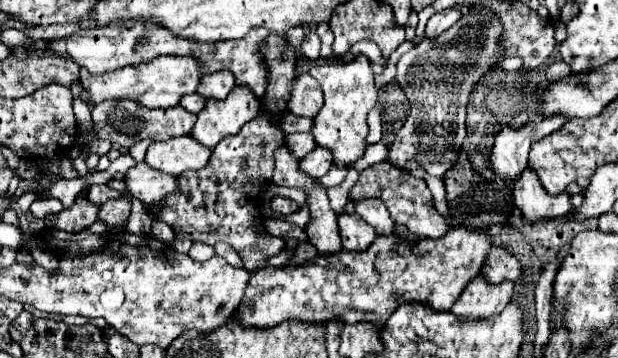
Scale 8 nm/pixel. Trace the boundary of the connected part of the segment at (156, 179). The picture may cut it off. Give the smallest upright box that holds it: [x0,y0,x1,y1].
[126,163,178,205]

